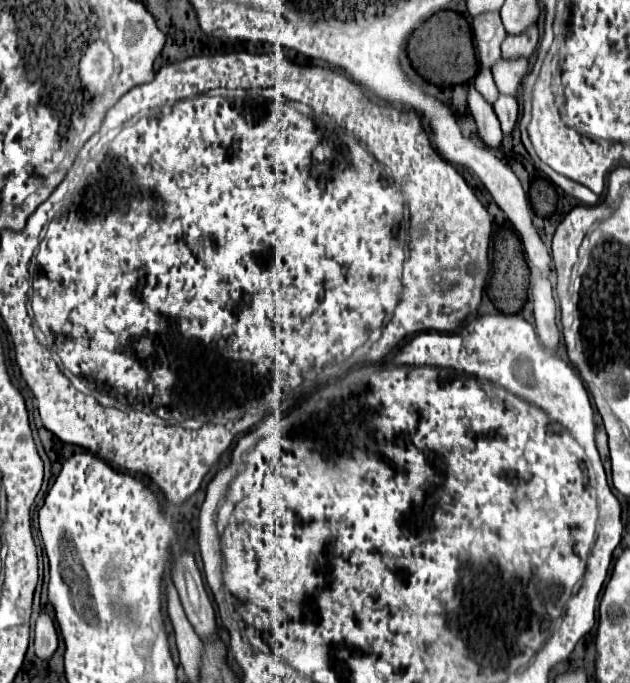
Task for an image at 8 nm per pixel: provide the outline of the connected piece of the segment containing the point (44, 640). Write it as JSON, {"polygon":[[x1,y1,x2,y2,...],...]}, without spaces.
{"polygon":[[39,614,37,624,35,624,35,654,41,660,49,660,53,652,57,650,57,630,53,620,47,614]]}

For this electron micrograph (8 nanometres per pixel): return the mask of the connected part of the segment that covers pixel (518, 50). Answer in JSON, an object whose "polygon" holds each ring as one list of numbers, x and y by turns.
{"polygon":[[531,26,525,34,521,36,507,36,501,50,503,50,503,58,511,60,511,58,529,58,535,48,539,44,539,32,537,32,537,26]]}

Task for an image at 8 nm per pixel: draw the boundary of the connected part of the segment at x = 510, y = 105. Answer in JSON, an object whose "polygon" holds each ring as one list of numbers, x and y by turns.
{"polygon":[[501,94,497,98,497,102,493,104,495,108,495,114,501,122,501,130,503,134,511,134,515,124,517,124,517,116,519,116,519,106,517,106,517,100,513,96,505,96]]}

